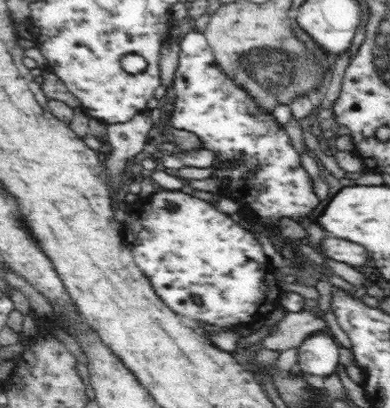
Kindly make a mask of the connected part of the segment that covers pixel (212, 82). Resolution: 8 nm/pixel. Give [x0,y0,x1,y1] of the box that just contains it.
[169,30,320,230]

